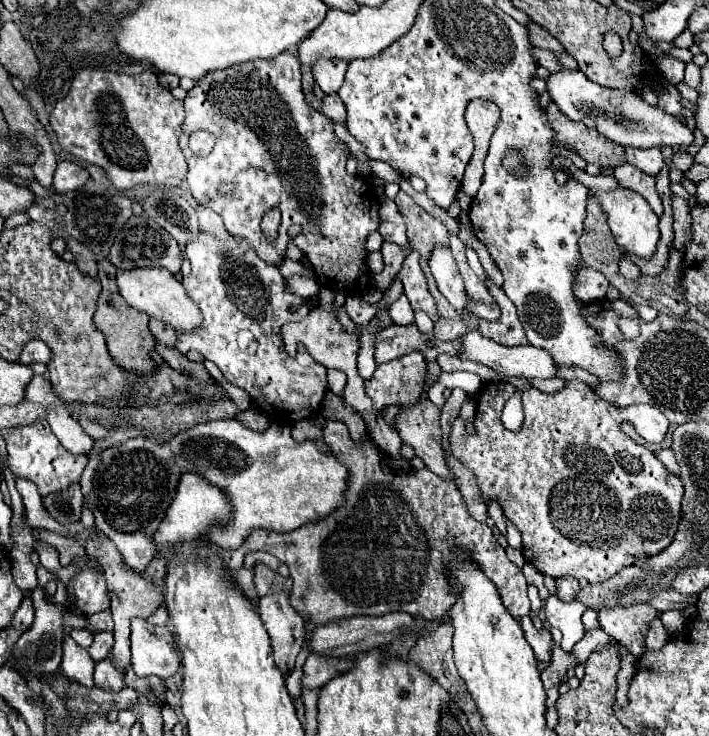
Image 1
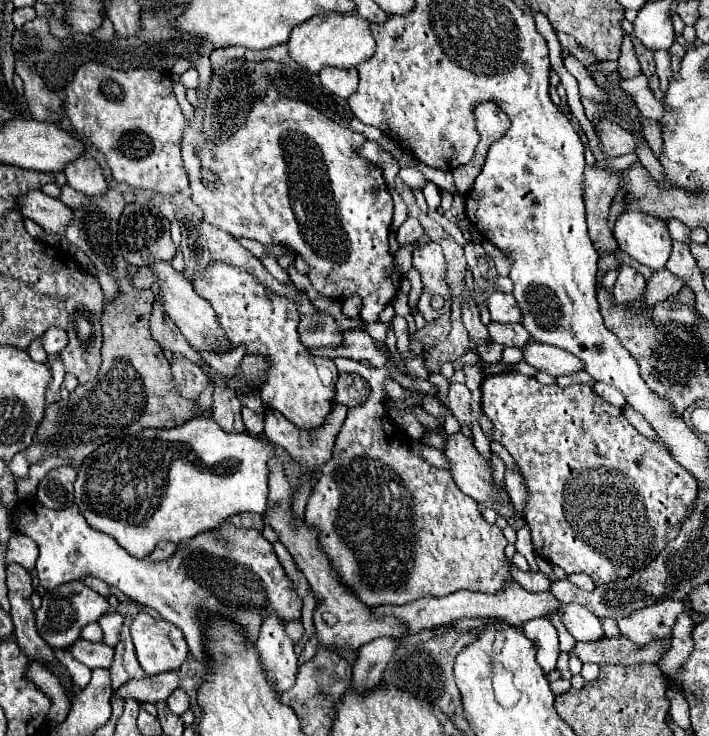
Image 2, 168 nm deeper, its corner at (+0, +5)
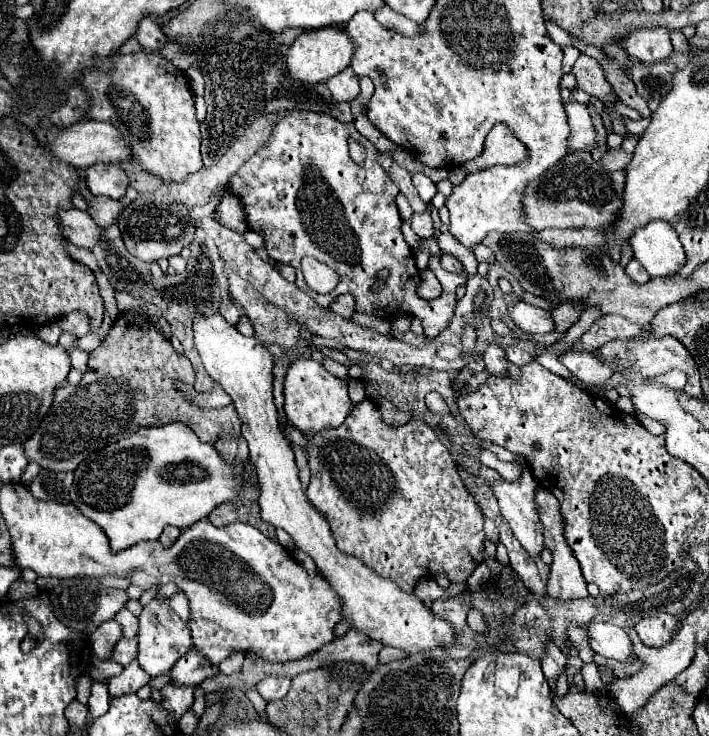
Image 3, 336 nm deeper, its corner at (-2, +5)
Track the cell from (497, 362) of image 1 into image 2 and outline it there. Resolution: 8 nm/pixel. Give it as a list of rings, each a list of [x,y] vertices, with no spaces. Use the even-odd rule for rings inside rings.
[[[535,341],[523,347],[523,361],[533,365],[537,371],[545,371],[553,377],[573,375],[585,369],[581,365],[581,359],[573,357],[569,351],[557,349],[553,345],[541,345]]]

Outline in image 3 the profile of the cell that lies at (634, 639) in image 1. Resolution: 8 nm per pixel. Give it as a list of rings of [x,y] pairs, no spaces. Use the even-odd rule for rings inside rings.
[[[671,613],[643,617],[635,625],[639,639],[649,647],[665,647],[671,641],[673,629],[675,629],[675,615],[671,615]]]

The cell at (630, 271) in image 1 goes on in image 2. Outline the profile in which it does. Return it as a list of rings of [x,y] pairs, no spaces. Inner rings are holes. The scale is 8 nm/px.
[[[621,265],[617,283],[613,287],[613,301],[619,305],[627,305],[631,301],[637,301],[643,297],[645,291],[645,279],[639,271],[635,271],[629,265]]]

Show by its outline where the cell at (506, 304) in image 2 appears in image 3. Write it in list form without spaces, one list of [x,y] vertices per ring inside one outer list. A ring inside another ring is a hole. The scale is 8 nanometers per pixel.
[[[515,301],[509,309],[509,317],[515,323],[517,329],[521,329],[523,333],[539,333],[539,335],[547,335],[553,331],[553,319],[551,313],[547,313],[545,309],[533,307],[529,303],[523,301]]]

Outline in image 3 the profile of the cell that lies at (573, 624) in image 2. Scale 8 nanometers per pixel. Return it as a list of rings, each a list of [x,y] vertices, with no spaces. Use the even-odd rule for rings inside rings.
[[[603,621],[587,623],[587,637],[591,649],[603,657],[611,657],[623,663],[629,661],[629,657],[635,657],[631,651],[629,637],[621,627],[613,623],[603,623]]]

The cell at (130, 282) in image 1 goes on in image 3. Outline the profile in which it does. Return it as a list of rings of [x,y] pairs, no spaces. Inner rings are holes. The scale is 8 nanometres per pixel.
[[[219,313],[195,315],[193,319],[195,349],[207,369],[207,373],[233,397],[233,405],[243,421],[241,435],[249,443],[249,461],[255,465],[261,483],[261,519],[273,527],[287,531],[301,551],[305,551],[317,565],[321,577],[335,589],[341,599],[341,615],[351,623],[351,629],[363,631],[367,637],[403,649],[407,653],[419,653],[423,649],[441,647],[453,643],[453,629],[443,619],[437,619],[429,607],[425,607],[413,593],[399,591],[397,585],[379,577],[367,569],[359,559],[341,553],[331,537],[325,517],[307,501],[301,487],[295,455],[279,433],[277,409],[273,407],[273,357],[267,353],[257,337],[241,335]]]

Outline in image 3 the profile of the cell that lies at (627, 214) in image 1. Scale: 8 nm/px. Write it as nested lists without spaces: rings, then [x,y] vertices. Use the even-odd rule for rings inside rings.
[[[655,219],[645,227],[633,231],[627,241],[635,259],[647,269],[651,277],[675,275],[685,261],[685,251],[675,227],[667,221]]]

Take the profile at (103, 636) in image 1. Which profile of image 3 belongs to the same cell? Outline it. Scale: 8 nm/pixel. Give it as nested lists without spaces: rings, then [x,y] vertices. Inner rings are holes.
[[[121,609],[113,619],[121,625],[123,637],[125,637],[125,639],[133,639],[133,637],[135,637],[139,625],[137,625],[137,617],[135,617],[129,609]]]

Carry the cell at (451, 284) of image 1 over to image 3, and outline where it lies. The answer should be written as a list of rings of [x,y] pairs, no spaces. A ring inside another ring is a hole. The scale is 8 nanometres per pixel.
[[[495,341],[485,343],[485,347],[483,347],[483,361],[485,361],[485,367],[487,367],[487,371],[491,375],[499,375],[499,373],[507,371],[505,351]]]

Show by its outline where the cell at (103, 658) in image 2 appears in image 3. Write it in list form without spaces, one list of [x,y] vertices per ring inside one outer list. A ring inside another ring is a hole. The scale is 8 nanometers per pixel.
[[[121,639],[115,643],[115,649],[111,653],[111,659],[117,661],[119,665],[129,665],[137,657],[137,645],[135,639]]]

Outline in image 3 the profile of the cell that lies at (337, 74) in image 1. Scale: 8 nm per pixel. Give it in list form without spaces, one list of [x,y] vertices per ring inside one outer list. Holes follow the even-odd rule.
[[[351,67],[343,69],[343,73],[327,79],[325,83],[337,101],[351,103],[359,95],[359,75]]]

